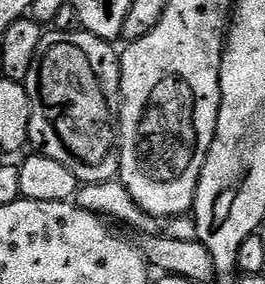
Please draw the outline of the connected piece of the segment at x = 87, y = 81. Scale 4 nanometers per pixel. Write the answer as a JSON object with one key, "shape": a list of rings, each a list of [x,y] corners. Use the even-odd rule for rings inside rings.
{"shape":[[[49,30],[44,33],[39,42],[39,50],[35,50],[35,62],[31,62],[31,70],[23,81],[27,94],[31,98],[31,126],[29,127],[29,144],[40,155],[47,158],[55,158],[55,162],[63,162],[71,174],[81,184],[102,184],[114,179],[121,171],[121,149],[119,147],[119,125],[121,123],[121,61],[119,52],[110,41],[101,40],[95,34],[78,30],[76,32],[58,32]]]}

